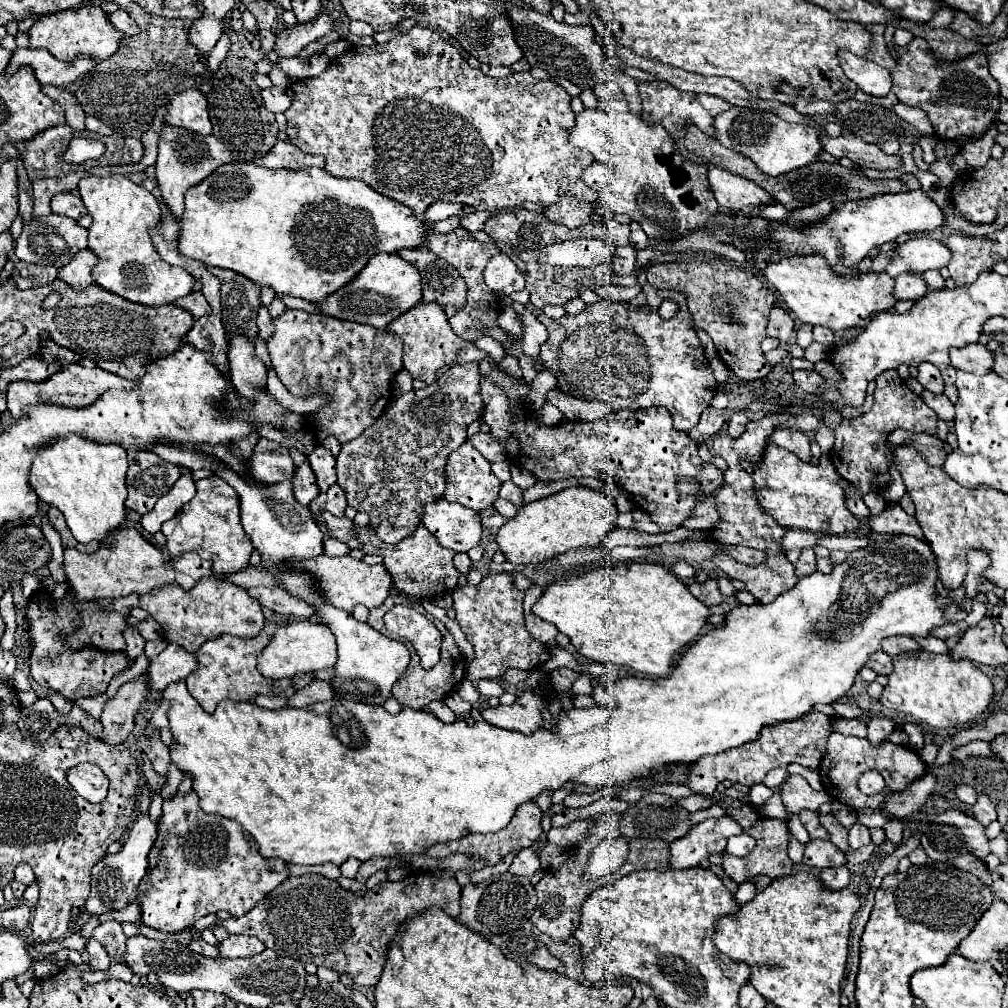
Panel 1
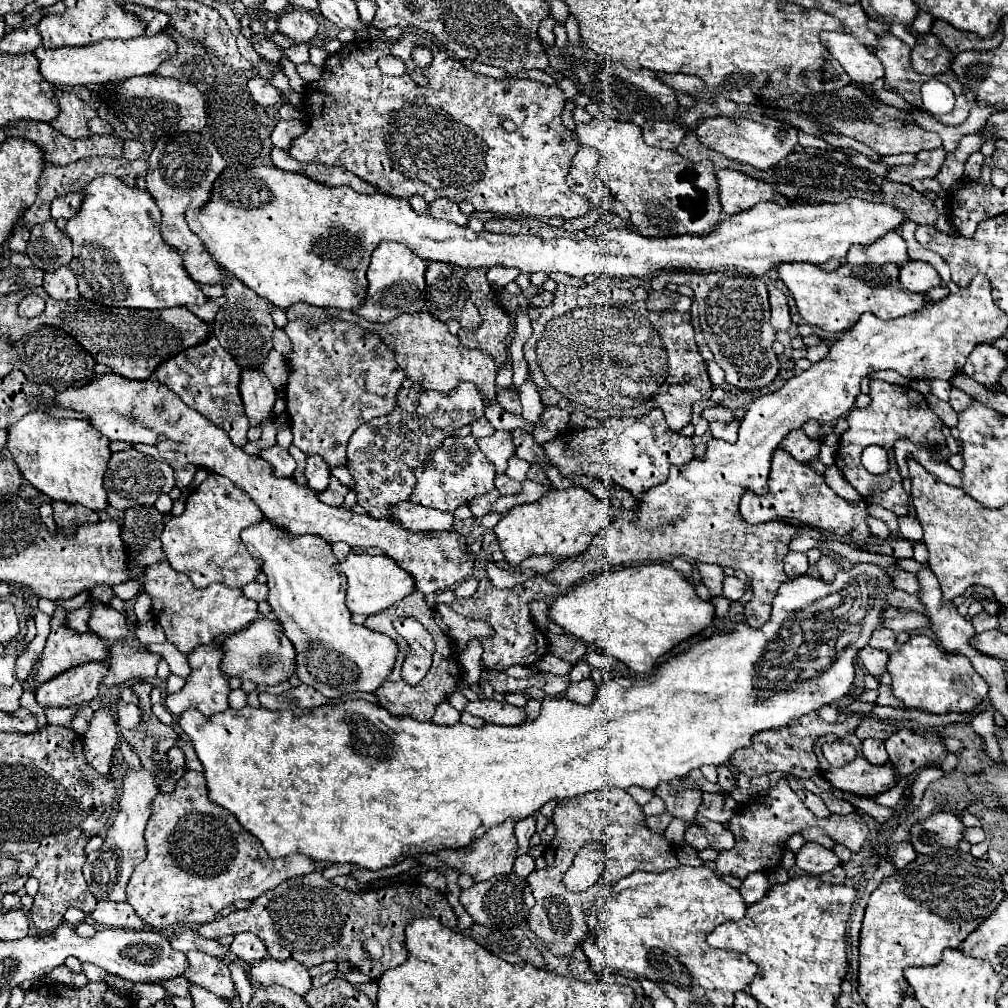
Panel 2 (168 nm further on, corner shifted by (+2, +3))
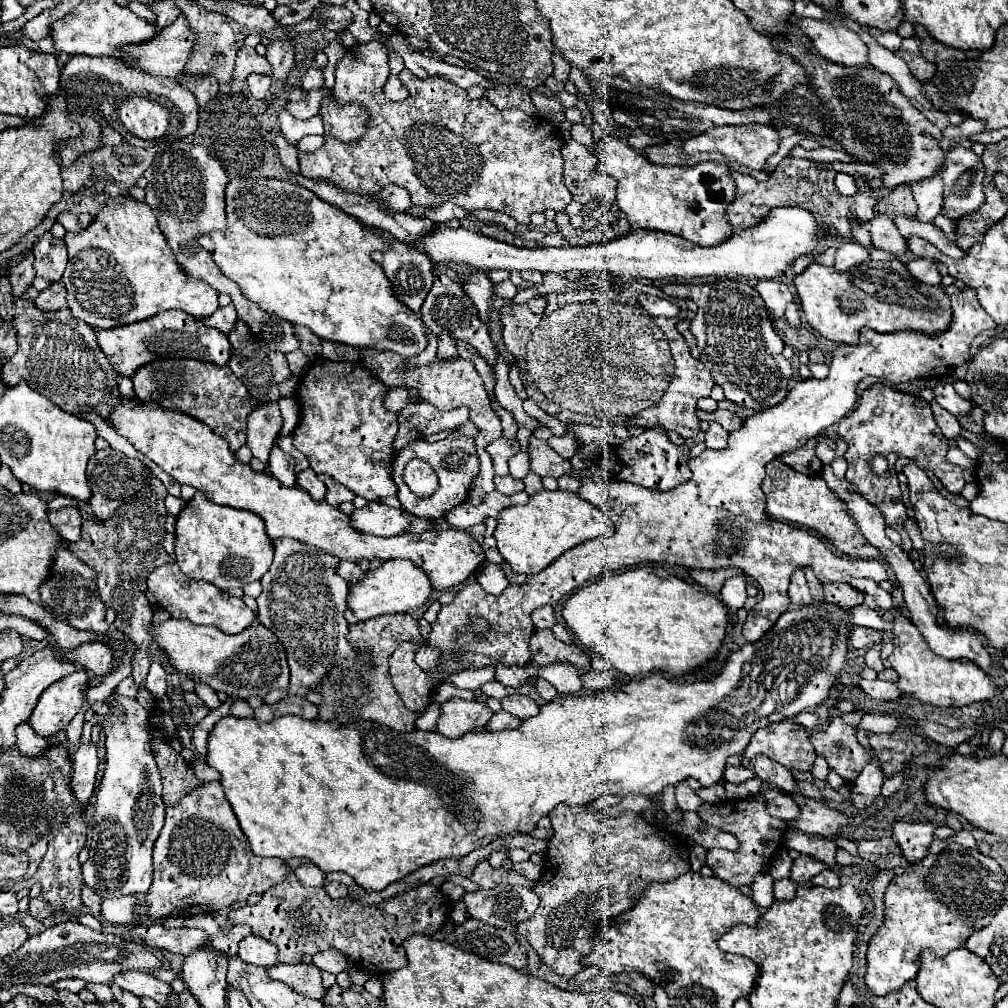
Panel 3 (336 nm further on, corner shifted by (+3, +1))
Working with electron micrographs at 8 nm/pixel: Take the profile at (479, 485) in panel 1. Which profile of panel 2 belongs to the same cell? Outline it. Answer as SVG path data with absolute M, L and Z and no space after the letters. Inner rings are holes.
M472 435L466 437L448 437L424 463L424 467L414 469L416 487L410 495L410 501L424 507L434 507L440 511L454 511L460 505L468 505L472 499L494 489L494 465L478 449Z

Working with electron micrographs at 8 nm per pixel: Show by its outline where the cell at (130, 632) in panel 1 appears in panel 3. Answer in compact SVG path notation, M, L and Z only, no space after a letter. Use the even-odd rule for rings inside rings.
M61 545L57 549L51 575L47 583L41 585L41 601L55 613L55 615L67 615L69 625L79 631L89 631L97 635L107 635L109 625L105 621L105 605L99 599L97 593L97 575L91 567L81 563L73 553L69 553L67 545Z

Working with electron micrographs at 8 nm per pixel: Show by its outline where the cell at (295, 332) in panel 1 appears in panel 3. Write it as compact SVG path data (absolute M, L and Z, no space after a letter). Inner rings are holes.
M319 359L311 365L301 381L301 389L297 391L297 403L301 407L301 419L297 429L293 431L293 445L309 459L311 469L317 475L329 475L345 487L353 489L357 495L367 501L377 501L387 495L397 493L397 485L391 481L391 475L385 471L385 463L393 457L391 443L397 433L397 413L387 411L383 401L391 387L383 381L377 381L369 369L355 361L325 361Z

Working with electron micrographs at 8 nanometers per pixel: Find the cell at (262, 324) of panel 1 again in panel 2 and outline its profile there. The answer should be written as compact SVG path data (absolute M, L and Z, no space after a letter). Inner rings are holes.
M274 329L274 349L276 349L278 353L284 353L284 355L286 355L286 353L290 355L290 349L292 349L288 335L286 335L284 331L280 331L280 329Z

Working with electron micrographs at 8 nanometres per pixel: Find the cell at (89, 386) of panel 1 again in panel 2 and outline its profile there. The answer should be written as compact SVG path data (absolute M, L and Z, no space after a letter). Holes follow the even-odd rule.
M116 373L98 375L94 383L80 389L66 389L56 395L56 403L74 411L88 413L88 419L110 441L144 443L158 449L164 461L182 465L194 465L208 469L216 475L228 477L238 489L248 493L260 507L264 517L292 535L318 535L326 543L344 541L350 547L380 547L414 579L418 591L430 595L438 589L450 589L456 583L472 575L474 555L466 553L466 539L456 531L430 531L410 533L402 531L398 523L388 519L374 519L370 515L358 515L346 507L330 507L318 499L318 491L306 485L298 485L292 477L276 477L270 463L260 457L252 457L238 449L224 429L212 425L198 411L186 407L168 387L158 381L130 381Z

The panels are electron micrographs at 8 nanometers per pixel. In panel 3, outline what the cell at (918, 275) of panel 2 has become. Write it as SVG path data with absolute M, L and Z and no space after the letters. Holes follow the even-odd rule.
M915 257L913 261L907 263L907 269L913 277L917 277L917 281L921 281L925 285L939 285L941 283L941 273L937 271L935 263L929 259Z

